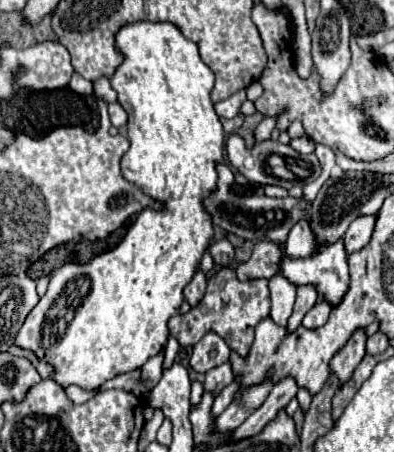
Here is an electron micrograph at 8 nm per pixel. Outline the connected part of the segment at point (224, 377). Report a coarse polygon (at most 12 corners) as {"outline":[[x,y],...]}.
{"outline":[[231,362],[205,374],[205,390],[219,394],[233,382]]}

